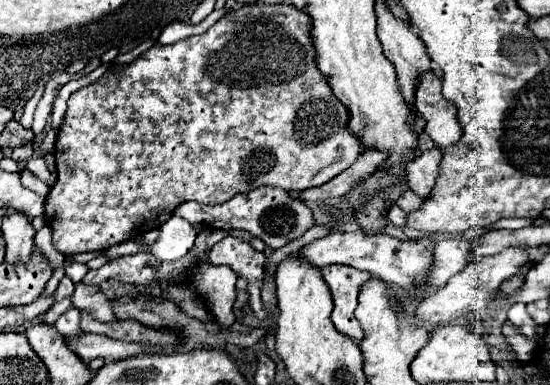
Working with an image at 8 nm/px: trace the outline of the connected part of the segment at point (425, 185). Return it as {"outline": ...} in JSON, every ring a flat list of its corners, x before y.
{"outline":[[431,149,431,151,421,153,417,157,417,161,413,161,413,165,409,165,409,169,407,169,409,189,415,191,419,197,427,199,431,189,435,187,435,181,439,177,441,159,443,159,441,149]]}

